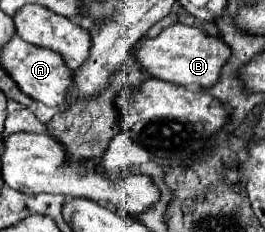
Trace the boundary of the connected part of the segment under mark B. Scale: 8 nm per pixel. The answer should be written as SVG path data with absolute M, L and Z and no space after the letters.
M171 25L159 33L159 37L143 41L137 45L137 61L157 79L177 83L191 89L209 89L221 77L221 69L227 65L227 59L233 55L229 45L223 43L219 37L205 33L199 27L189 25Z

